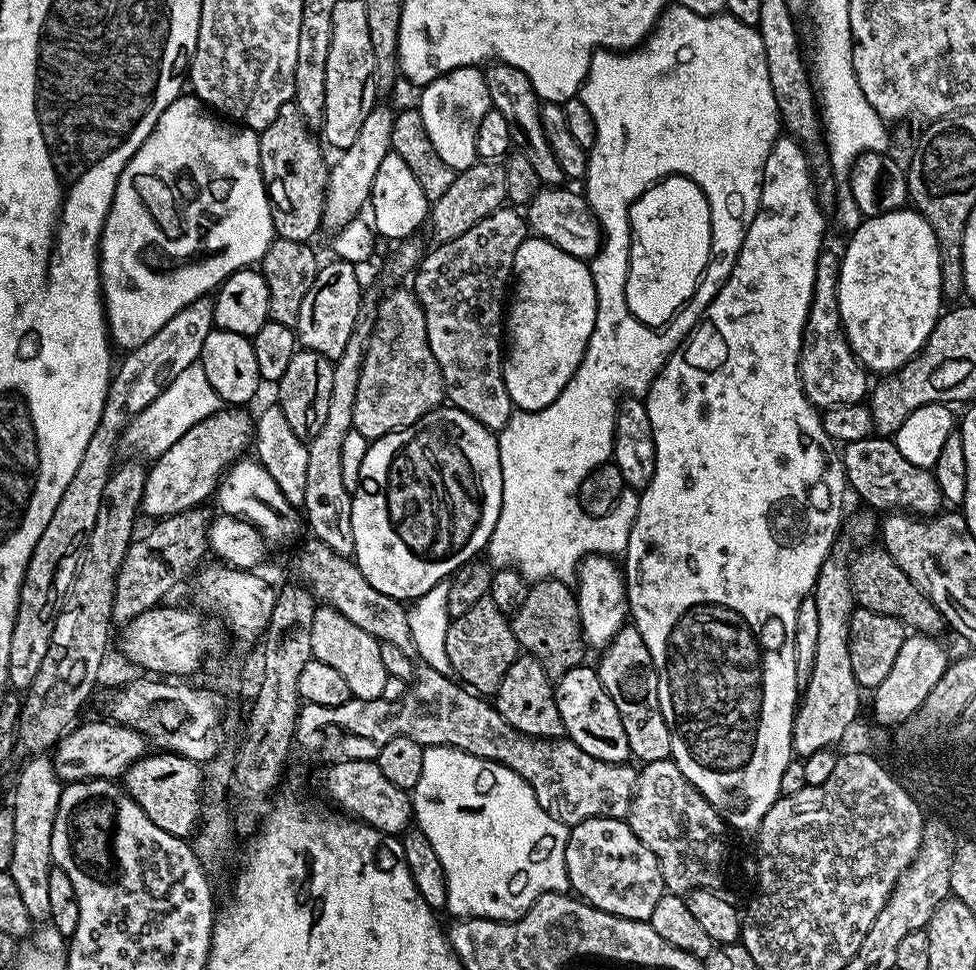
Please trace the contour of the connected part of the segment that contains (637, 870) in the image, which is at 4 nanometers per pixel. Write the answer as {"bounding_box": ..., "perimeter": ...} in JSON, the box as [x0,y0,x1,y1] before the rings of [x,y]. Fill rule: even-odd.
{"bounding_box":[564,816,666,922],"perimeter":[[[603,816],[586,818],[571,825],[564,853],[569,889],[585,904],[606,914],[647,922],[650,914],[654,914],[654,906],[658,906],[658,898],[666,895],[662,870],[658,870],[658,858],[638,842],[627,819]]]}

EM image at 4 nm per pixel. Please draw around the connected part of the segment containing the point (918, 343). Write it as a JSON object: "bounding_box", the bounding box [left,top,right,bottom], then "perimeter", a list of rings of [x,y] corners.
{"bounding_box":[838,206,942,374],"perimeter":[[[905,206],[890,214],[878,214],[861,219],[855,232],[847,237],[848,249],[840,256],[840,277],[838,278],[838,310],[842,318],[844,333],[848,339],[848,345],[852,347],[852,353],[869,373],[891,374],[897,372],[902,365],[910,362],[924,348],[926,338],[930,338],[930,330],[934,330],[937,320],[942,315],[942,293],[940,291],[940,251],[938,242],[934,238],[934,230],[930,230],[930,222],[920,212]]]}

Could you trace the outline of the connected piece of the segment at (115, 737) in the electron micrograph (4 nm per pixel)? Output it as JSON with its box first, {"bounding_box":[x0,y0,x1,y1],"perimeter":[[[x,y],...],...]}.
{"bounding_box":[54,719,146,782],"perimeter":[[[111,719],[94,720],[90,724],[77,723],[64,733],[54,747],[56,776],[62,782],[77,780],[116,780],[123,777],[125,770],[146,754],[146,737],[125,724]]]}

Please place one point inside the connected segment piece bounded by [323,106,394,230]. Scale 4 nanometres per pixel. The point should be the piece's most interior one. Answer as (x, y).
(350, 181)

